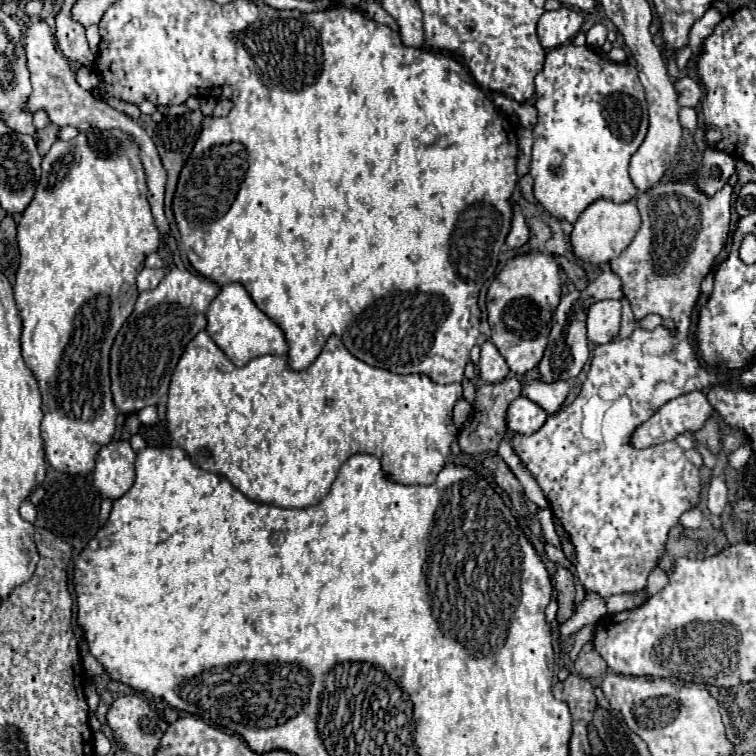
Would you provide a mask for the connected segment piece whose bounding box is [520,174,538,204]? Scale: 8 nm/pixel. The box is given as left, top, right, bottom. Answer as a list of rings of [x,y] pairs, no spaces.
[[[526,174],[526,176],[522,176],[522,178],[520,178],[522,196],[524,196],[528,202],[532,202],[532,204],[538,204],[538,202],[536,202],[536,198],[534,198],[534,194],[532,194],[532,186],[534,186],[534,182],[532,182],[532,176],[530,176],[530,174]]]

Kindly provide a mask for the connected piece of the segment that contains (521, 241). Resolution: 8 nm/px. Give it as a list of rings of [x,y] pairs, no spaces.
[[[514,202],[512,230],[510,230],[508,238],[506,238],[506,246],[508,246],[510,250],[516,250],[516,248],[524,246],[524,244],[528,242],[528,234],[530,234],[530,230],[528,230],[528,224],[524,222],[524,216],[522,216],[522,212],[520,212],[520,206]]]

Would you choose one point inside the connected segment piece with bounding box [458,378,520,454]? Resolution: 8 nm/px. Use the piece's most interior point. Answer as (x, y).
(488, 425)

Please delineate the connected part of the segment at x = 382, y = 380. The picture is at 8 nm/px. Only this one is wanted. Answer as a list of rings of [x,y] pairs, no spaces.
[[[202,330],[184,348],[184,354],[180,356],[180,362],[176,364],[176,370],[172,374],[172,384],[170,384],[170,390],[168,390],[168,406],[166,406],[166,424],[168,424],[170,436],[178,442],[180,448],[184,448],[188,452],[190,460],[196,466],[200,466],[202,470],[226,476],[250,500],[274,504],[274,506],[280,506],[280,508],[306,508],[306,506],[318,504],[328,494],[330,484],[334,482],[342,462],[346,458],[350,458],[352,454],[358,454],[358,452],[378,456],[386,466],[384,472],[390,474],[392,480],[396,480],[400,484],[432,484],[436,480],[436,474],[442,470],[442,466],[446,462],[446,456],[450,454],[450,444],[458,436],[458,428],[452,422],[452,408],[454,408],[460,394],[462,394],[460,384],[444,384],[442,386],[442,384],[432,382],[426,374],[400,376],[400,374],[392,374],[384,368],[368,366],[366,362],[352,356],[338,336],[330,336],[326,346],[322,348],[320,356],[314,360],[314,364],[308,366],[306,370],[300,370],[300,372],[292,370],[288,366],[288,362],[284,360],[284,356],[276,356],[276,354],[258,356],[258,358],[250,360],[246,366],[234,366],[226,358],[226,354],[214,344],[210,334],[206,330]]]

